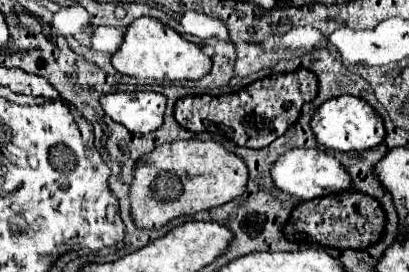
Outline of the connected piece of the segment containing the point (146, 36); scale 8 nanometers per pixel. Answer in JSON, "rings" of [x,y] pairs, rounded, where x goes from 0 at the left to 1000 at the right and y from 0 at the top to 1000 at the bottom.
{"rings":[[[340,66],[311,103],[296,176],[276,199],[276,243],[286,265],[364,287],[364,294],[487,294],[511,272],[521,221],[482,162],[438,132],[418,96],[374,66]]]}

